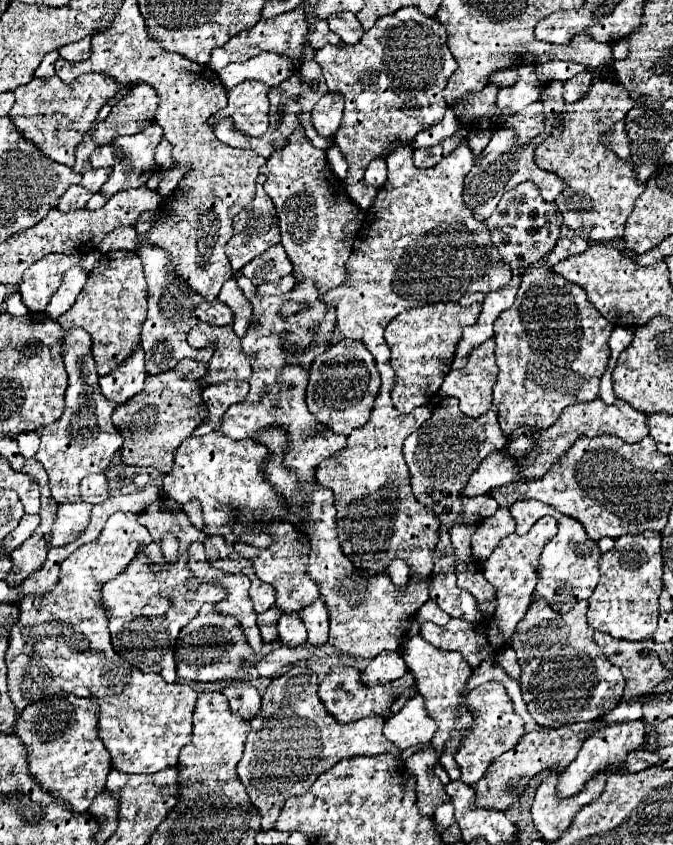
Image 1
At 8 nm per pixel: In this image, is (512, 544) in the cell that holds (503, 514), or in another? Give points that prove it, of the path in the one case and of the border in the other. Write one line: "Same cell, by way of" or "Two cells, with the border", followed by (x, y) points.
Two cells, with the border (482, 562), (490, 557), (490, 554), (498, 547), (502, 538), (516, 532)

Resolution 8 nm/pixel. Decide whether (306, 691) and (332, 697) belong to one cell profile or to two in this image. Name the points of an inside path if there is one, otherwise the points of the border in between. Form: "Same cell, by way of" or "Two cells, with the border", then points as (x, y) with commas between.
Two cells, with the border (318, 681), (317, 689), (320, 700), (326, 705), (326, 710), (329, 710), (330, 714), (333, 714), (340, 722), (353, 722), (367, 716)

